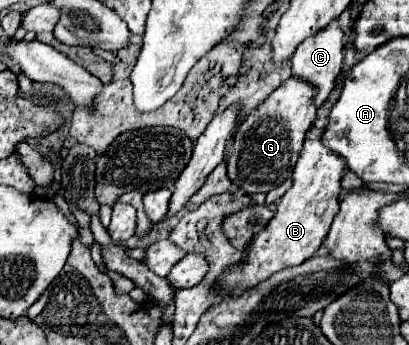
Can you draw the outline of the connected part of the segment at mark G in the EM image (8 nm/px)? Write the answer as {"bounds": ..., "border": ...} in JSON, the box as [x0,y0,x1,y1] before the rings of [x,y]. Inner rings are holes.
{"bounds":[228,76,316,192],"border":[[[290,76],[278,90],[274,90],[266,102],[252,110],[234,134],[230,150],[228,178],[244,192],[270,192],[292,176],[296,160],[300,156],[304,136],[316,120],[314,86]]]}

